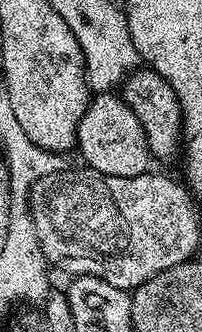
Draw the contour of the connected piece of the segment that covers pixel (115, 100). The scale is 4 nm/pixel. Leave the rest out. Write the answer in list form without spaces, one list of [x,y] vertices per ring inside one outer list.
[[[112,91],[96,93],[90,99],[77,127],[76,145],[88,167],[112,177],[137,177],[148,171],[151,162],[139,118],[120,95]]]

